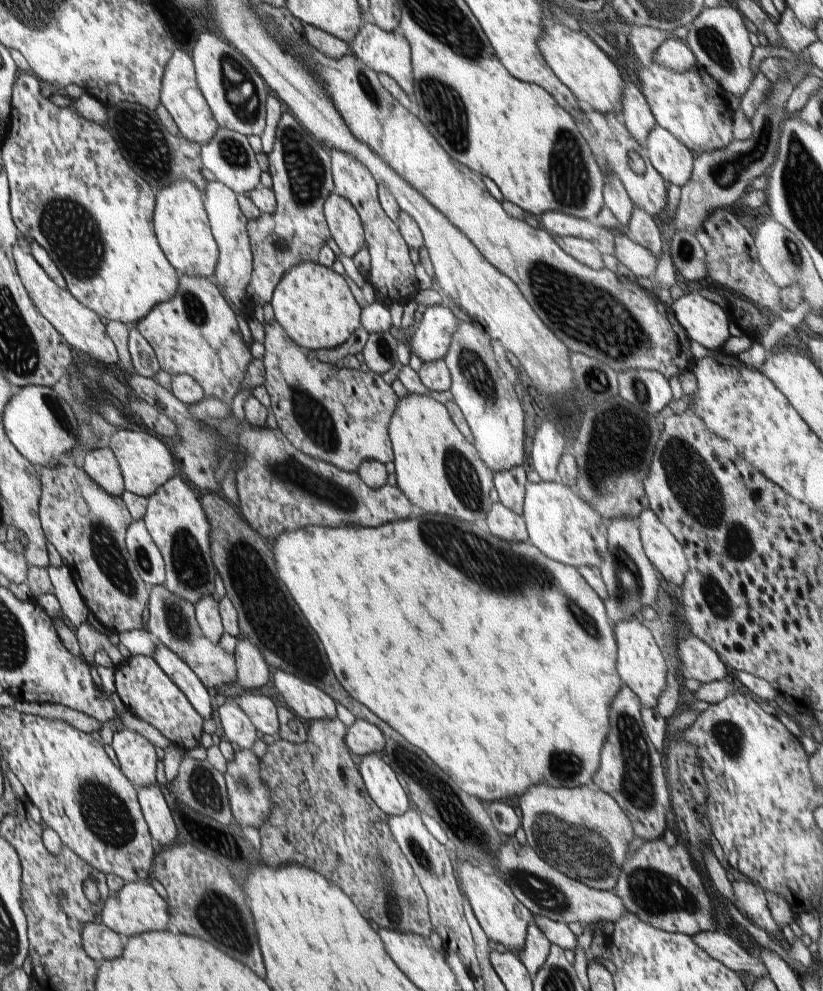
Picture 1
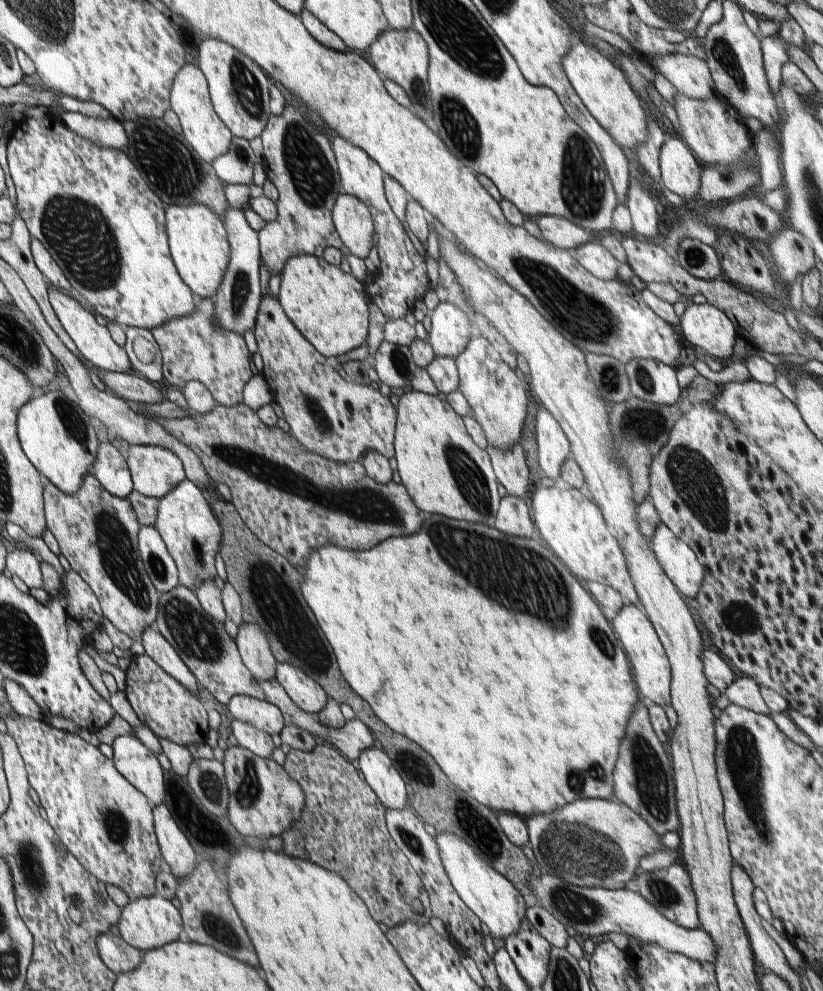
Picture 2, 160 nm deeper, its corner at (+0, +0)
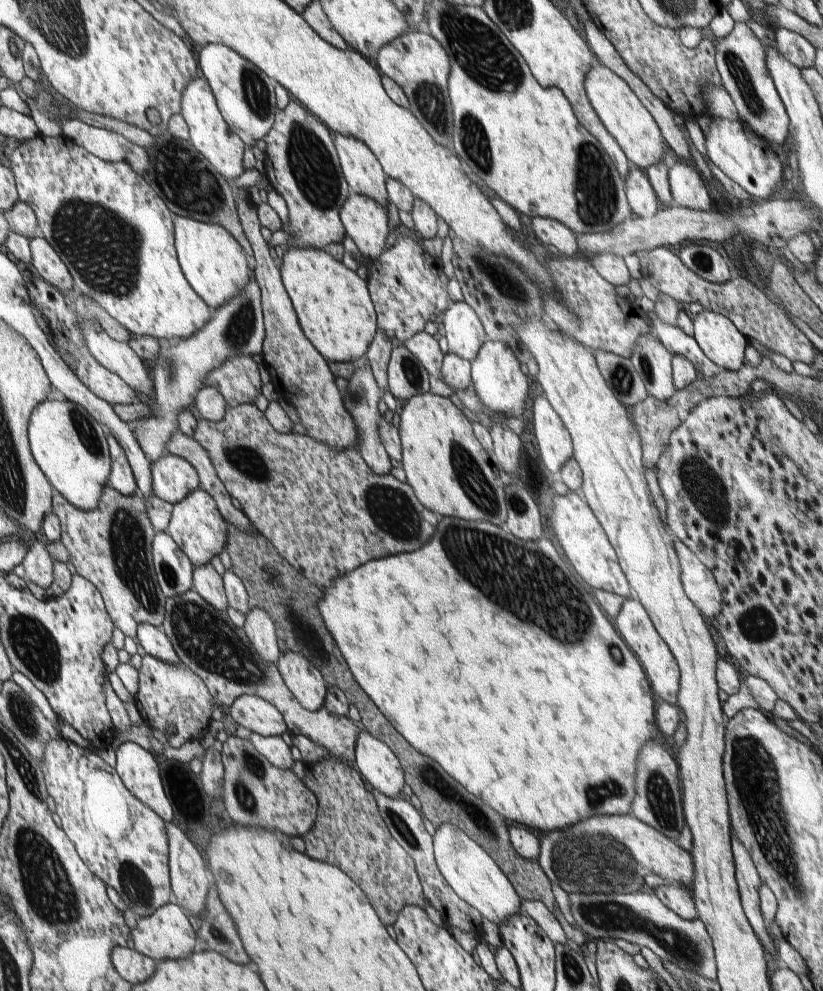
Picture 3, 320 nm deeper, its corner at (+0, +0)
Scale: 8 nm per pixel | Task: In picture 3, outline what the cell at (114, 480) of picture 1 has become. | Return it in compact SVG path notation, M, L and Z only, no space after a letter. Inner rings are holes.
M112 433L109 434L109 445L110 456L112 457L112 472L109 476L108 486L124 494L124 496L138 493L136 477L133 475L129 457L126 456L125 449L121 447Z

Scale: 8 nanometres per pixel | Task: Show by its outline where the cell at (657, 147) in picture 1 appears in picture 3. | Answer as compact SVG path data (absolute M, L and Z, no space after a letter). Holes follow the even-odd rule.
M679 161L669 169L669 187L674 202L678 204L678 207L686 207L695 211L710 211L712 200L704 180L694 170L693 164Z

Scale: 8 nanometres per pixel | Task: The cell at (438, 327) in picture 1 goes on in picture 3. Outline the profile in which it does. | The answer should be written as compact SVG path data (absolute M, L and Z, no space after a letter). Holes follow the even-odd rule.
M459 301L448 308L443 317L449 352L472 362L487 341L483 322L476 316L476 310L472 310L468 303Z

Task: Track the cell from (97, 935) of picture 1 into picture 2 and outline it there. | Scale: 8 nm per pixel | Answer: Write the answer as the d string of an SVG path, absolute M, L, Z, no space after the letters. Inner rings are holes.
M106 933L97 940L97 949L101 960L116 974L134 970L142 960L142 951L112 933Z

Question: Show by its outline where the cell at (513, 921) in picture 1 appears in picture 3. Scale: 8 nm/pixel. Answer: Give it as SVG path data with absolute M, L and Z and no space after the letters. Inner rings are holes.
M442 823L434 829L434 852L438 868L462 900L496 924L521 912L521 897L500 865L460 827Z

